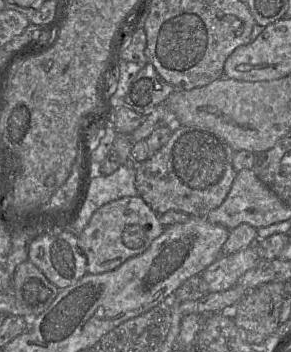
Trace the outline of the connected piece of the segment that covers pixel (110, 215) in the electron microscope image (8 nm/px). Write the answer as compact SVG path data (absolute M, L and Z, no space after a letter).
M140 196L123 197L95 211L88 225L77 236L77 245L87 259L87 273L100 274L114 270L129 258L145 252L164 231L165 227L158 220L158 214Z

